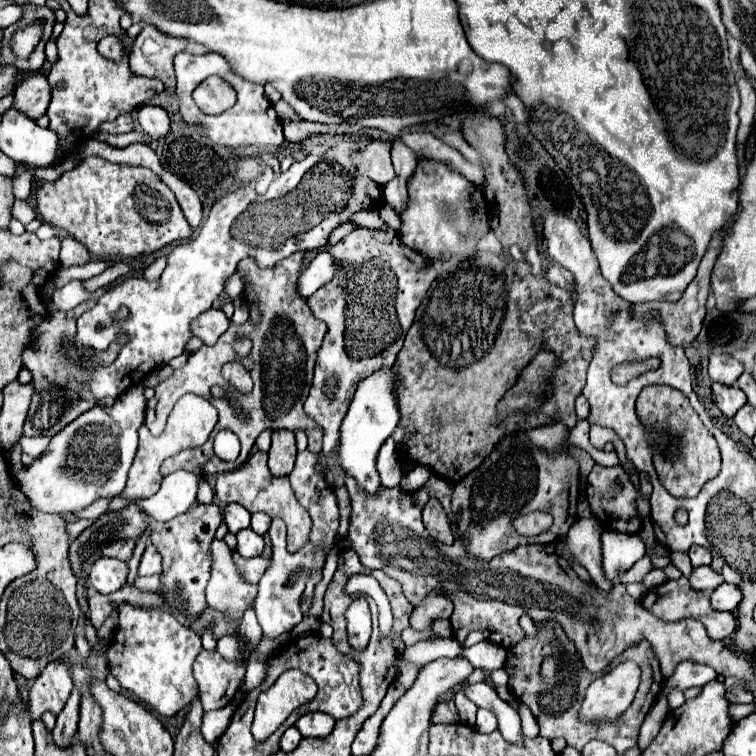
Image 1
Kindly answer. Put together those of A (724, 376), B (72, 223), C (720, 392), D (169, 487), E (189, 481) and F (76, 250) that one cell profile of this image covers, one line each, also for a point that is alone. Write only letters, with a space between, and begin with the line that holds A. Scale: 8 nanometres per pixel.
A
B
C
D E
F

